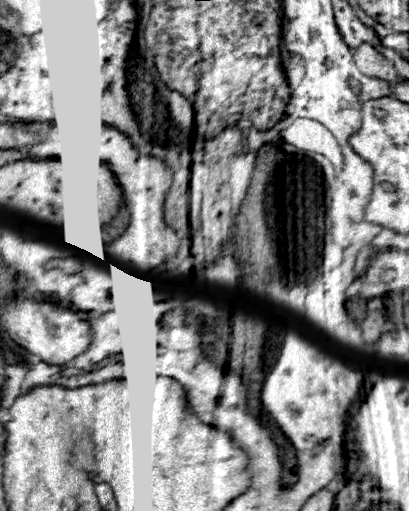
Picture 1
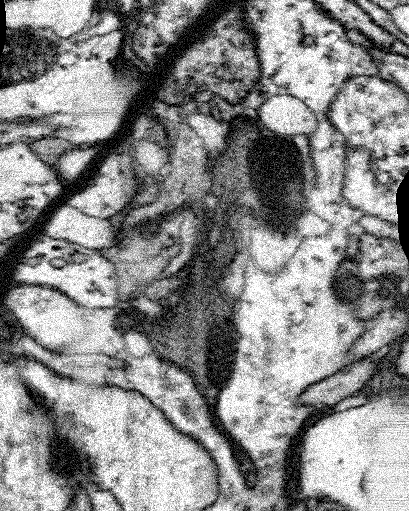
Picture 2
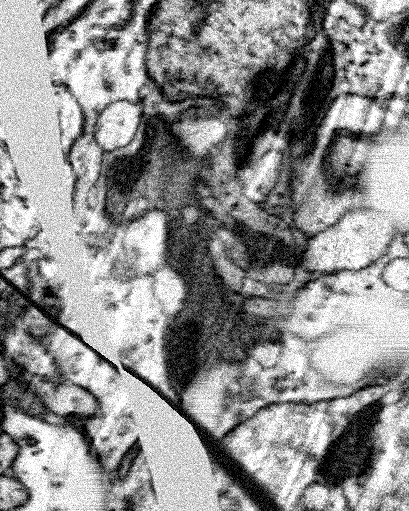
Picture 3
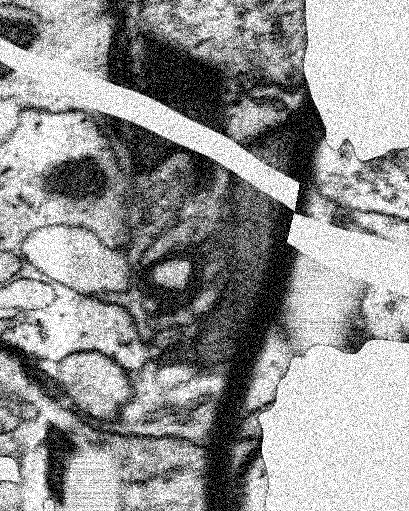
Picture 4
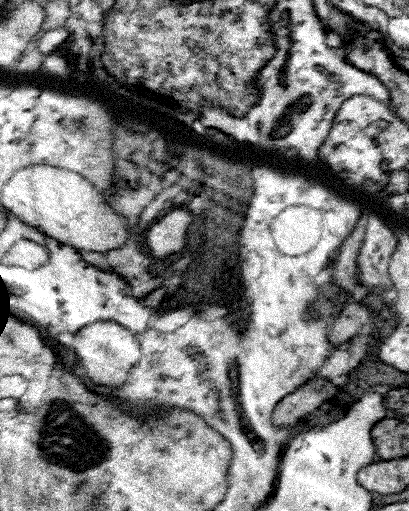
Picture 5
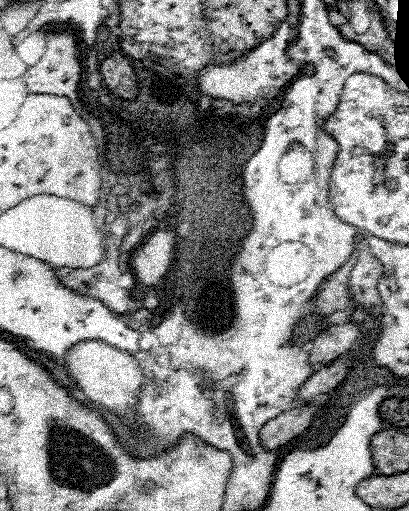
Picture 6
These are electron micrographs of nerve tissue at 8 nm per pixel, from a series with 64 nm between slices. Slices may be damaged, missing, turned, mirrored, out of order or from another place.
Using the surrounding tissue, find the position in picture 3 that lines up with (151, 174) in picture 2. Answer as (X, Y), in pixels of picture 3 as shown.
(261, 190)

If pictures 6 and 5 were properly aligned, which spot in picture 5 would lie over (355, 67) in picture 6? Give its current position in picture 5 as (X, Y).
(351, 88)

